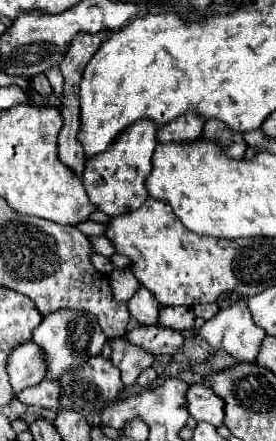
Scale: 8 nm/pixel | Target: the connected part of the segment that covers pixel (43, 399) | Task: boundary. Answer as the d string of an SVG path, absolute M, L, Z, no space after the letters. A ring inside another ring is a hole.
M45 379L31 389L23 389L17 395L17 399L25 405L39 405L39 407L47 407L47 409L57 409L59 407L59 393L61 393L61 387L57 383Z

